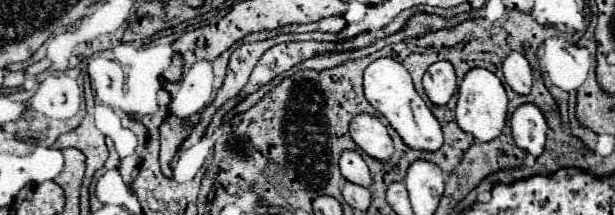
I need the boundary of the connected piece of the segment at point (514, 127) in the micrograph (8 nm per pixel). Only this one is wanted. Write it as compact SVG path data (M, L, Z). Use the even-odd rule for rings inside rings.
M531 103L517 107L511 117L511 135L519 149L531 153L537 159L545 151L547 123L543 113Z

